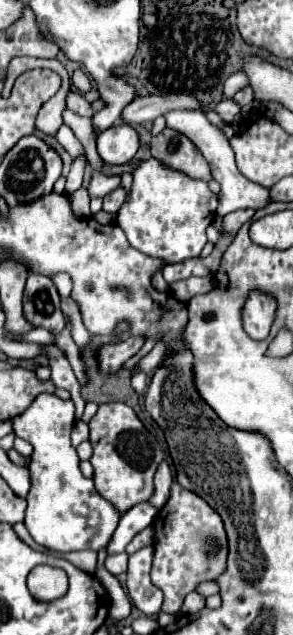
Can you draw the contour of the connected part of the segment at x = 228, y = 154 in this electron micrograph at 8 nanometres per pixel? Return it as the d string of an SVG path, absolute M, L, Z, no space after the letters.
M174 109L174 111L168 111L164 115L166 119L166 125L176 129L178 133L186 135L204 155L204 159L208 161L210 165L210 173L212 177L220 183L220 195L218 195L218 215L224 217L232 211L238 211L238 209L264 209L266 205L272 203L270 199L270 189L258 185L258 183L252 183L248 181L238 169L236 169L236 163L234 163L234 153L228 145L228 139L206 119L206 115L198 109Z

